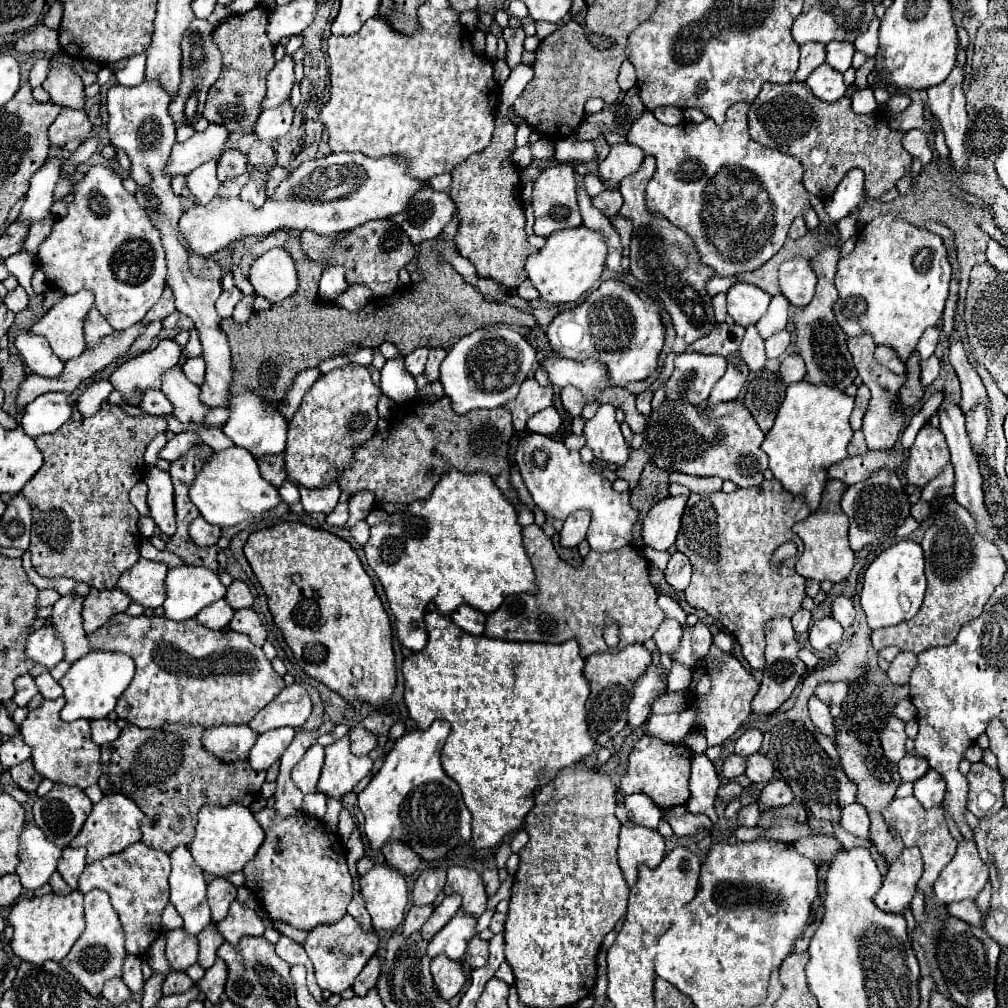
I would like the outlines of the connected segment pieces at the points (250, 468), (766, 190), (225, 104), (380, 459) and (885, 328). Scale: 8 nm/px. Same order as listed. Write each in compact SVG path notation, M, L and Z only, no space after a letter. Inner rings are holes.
M231 446L227 450L213 452L213 456L207 458L201 472L195 476L189 496L191 496L193 504L199 508L201 516L207 522L217 524L221 528L231 528L249 518L261 516L265 510L277 506L281 502L277 488L261 478L257 460L251 456L251 452L247 448L239 448L239 446Z
M737 102L737 106L731 106L727 110L727 120L723 126L717 126L711 118L699 122L699 124L693 124L693 122L681 122L677 126L667 126L667 124L661 124L649 110L643 110L643 114L633 122L629 134L627 134L627 142L639 146L645 154L649 156L655 156L657 160L657 170L655 170L655 176L649 180L647 184L647 206L651 210L657 210L661 212L667 220L671 220L677 228L683 228L695 242L697 250L699 250L699 256L701 256L701 262L711 266L717 276L733 276L733 274L743 274L743 272L751 272L751 270L757 270L759 266L763 266L769 258L773 258L785 244L787 240L787 230L793 222L795 216L801 216L805 210L811 208L811 194L803 188L803 166L797 158L791 158L789 154L783 154L775 148L765 148L761 146L759 142L751 140L749 136L749 122L747 122L747 112L749 112L749 104L747 102Z
M257 6L245 14L229 16L213 30L213 40L223 54L223 70L219 80L209 88L203 116L209 122L227 126L231 132L237 128L247 128L247 130L255 128L255 122L261 112L259 104L265 98L265 80L271 68L275 66L273 60L275 46L269 42L265 34L267 18L269 12L263 6Z
M443 396L435 402L423 402L419 398L413 398L405 404L395 406L393 414L387 420L387 430L381 434L375 430L375 434L365 442L365 446L357 446L353 450L353 464L347 466L339 476L339 488L341 492L347 492L349 496L369 490L375 494L375 504L411 504L415 500L423 500L431 494L433 486L441 480L449 470L459 470L463 474L475 474L475 472L487 472L497 488L503 492L505 498L513 506L517 506L517 522L521 526L533 524L533 512L519 500L517 490L513 484L509 484L509 442L513 438L513 424L511 424L511 412L505 406L499 406L495 410L471 410L471 414L455 414L449 406L449 398Z
M877 216L869 222L869 226L863 226L853 252L839 260L835 274L835 286L839 292L839 298L833 306L835 318L849 338L859 334L871 334L879 346L891 346L897 352L897 356L905 362L915 350L925 328L935 326L943 316L949 292L949 278L951 264L947 262L947 250L943 246L941 236L929 232L927 228L917 228L905 222L901 216Z

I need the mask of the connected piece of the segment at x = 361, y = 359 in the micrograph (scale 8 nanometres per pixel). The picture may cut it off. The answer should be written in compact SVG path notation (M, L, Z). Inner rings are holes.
M362 348L348 354L347 357L351 363L367 366L372 362L373 354L375 354L375 350L370 348Z

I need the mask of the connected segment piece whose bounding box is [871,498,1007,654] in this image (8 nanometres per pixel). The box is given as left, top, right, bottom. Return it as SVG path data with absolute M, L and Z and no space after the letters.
M947 498L935 522L925 532L921 546L925 550L925 576L927 576L927 592L923 606L911 622L901 622L899 626L879 628L873 632L873 648L881 650L885 646L897 646L909 652L923 652L933 646L951 644L961 626L975 620L987 600L991 598L995 586L1003 582L1007 572L1007 564L1001 558L999 548L993 542L987 542L975 528L975 520L971 514L955 502L955 498Z

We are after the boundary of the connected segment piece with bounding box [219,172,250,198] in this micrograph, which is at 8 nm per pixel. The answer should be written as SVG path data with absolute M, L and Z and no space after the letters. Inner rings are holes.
M249 173L238 176L235 179L229 180L219 188L219 196L224 198L239 196L241 189L249 180Z

